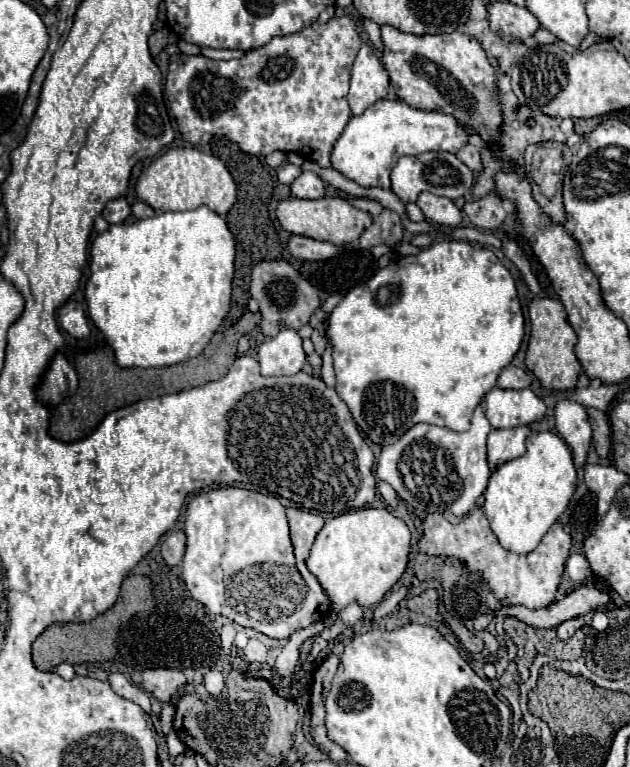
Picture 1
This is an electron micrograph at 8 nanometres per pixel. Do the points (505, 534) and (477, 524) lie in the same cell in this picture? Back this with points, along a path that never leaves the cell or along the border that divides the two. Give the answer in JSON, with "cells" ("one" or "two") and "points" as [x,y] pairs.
{"cells":"two","points":[[481,508],[488,519],[489,529],[500,543],[500,546],[519,555],[533,552],[546,535],[546,532],[558,521]]}

